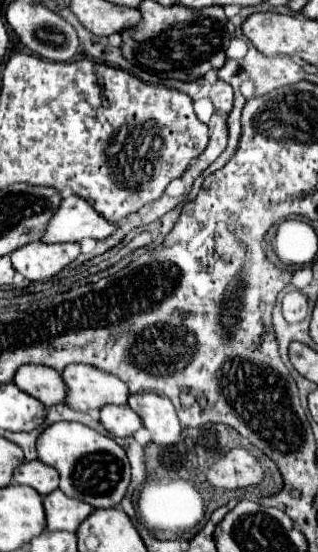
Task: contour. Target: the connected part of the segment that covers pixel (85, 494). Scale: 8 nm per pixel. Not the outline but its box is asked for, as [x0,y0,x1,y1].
[36,422,130,508]

